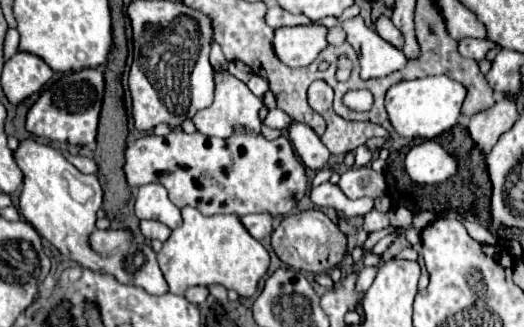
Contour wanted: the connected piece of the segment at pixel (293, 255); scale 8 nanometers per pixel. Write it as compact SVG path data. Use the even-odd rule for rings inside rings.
M308 209L284 217L280 225L272 233L272 249L274 253L292 269L310 271L310 273L326 273L334 269L346 251L346 235L318 209Z

